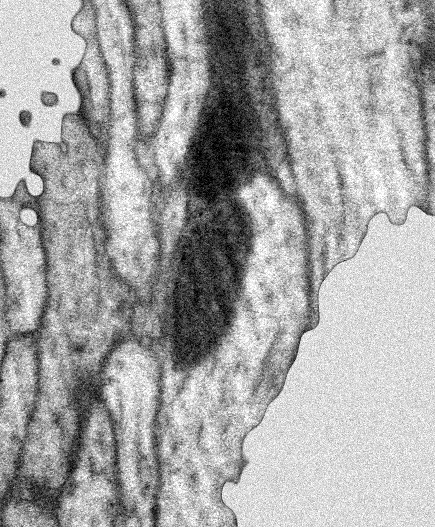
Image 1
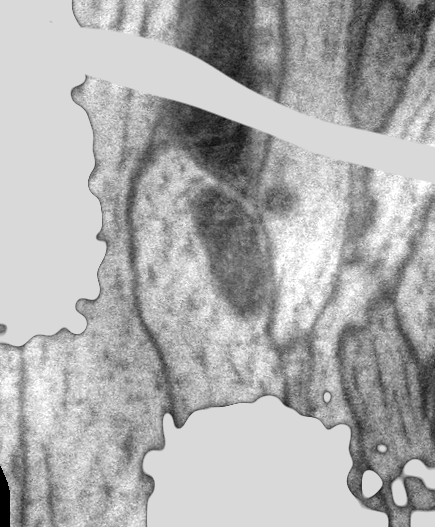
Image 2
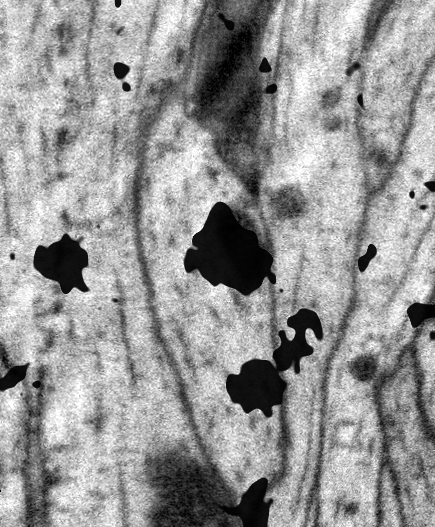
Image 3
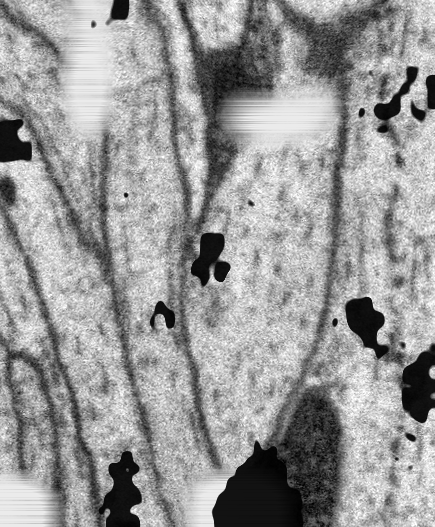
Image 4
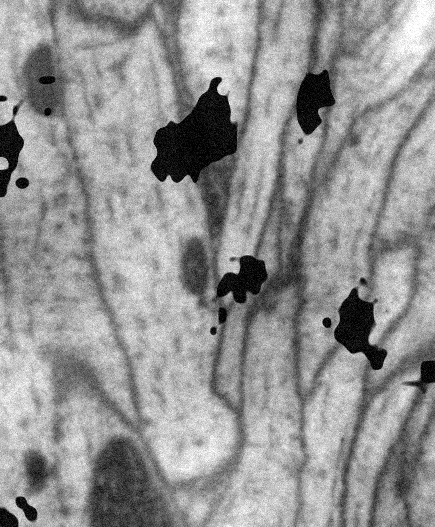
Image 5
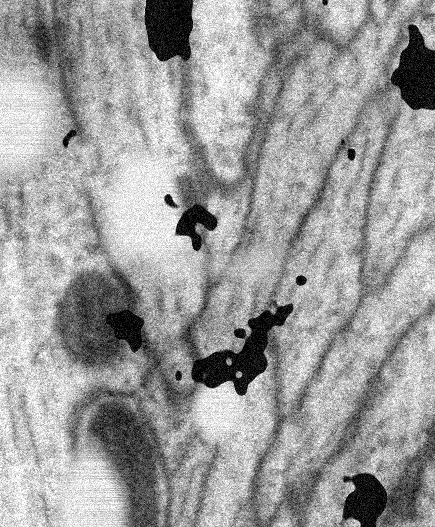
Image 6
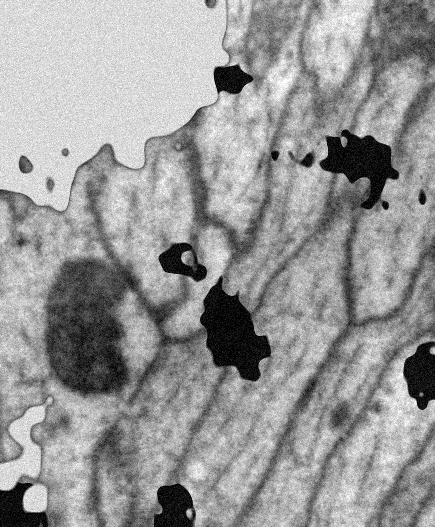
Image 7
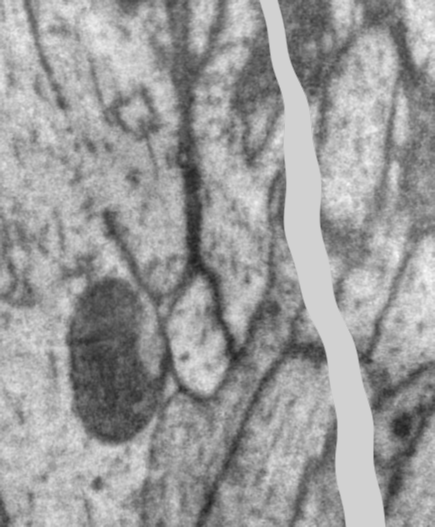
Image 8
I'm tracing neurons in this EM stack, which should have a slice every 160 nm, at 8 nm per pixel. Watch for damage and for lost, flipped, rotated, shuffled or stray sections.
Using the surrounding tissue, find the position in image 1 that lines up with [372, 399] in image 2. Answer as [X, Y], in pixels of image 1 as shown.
[80, 413]

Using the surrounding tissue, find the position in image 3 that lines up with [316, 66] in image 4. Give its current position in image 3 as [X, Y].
[153, 49]

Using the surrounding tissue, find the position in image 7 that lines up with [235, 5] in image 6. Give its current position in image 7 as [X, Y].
[243, 6]

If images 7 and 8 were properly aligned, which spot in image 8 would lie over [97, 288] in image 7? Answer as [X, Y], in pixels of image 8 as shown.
[114, 315]

